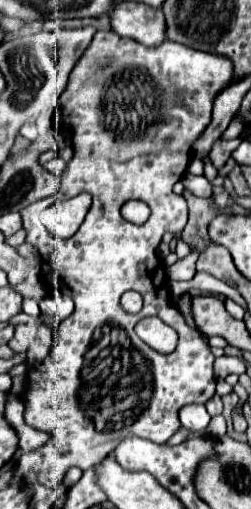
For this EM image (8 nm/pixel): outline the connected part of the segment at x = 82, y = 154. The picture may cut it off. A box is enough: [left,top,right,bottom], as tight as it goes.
[16,30,234,472]

